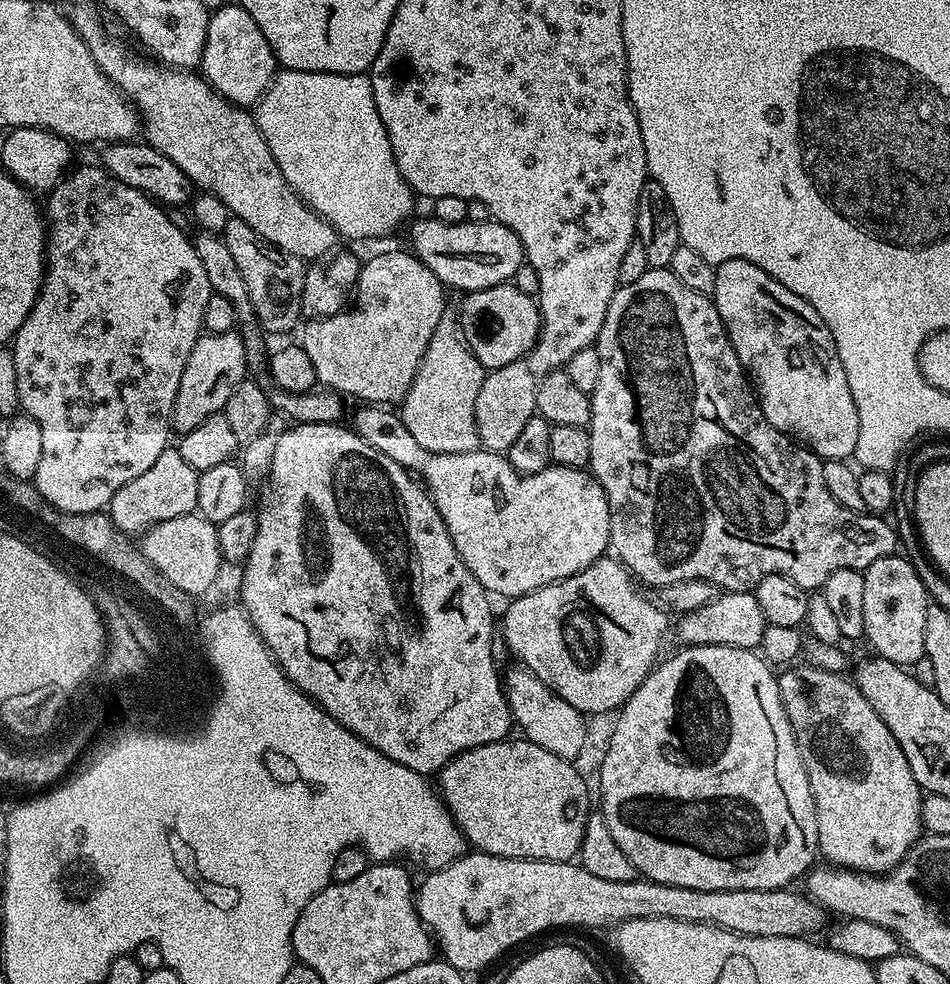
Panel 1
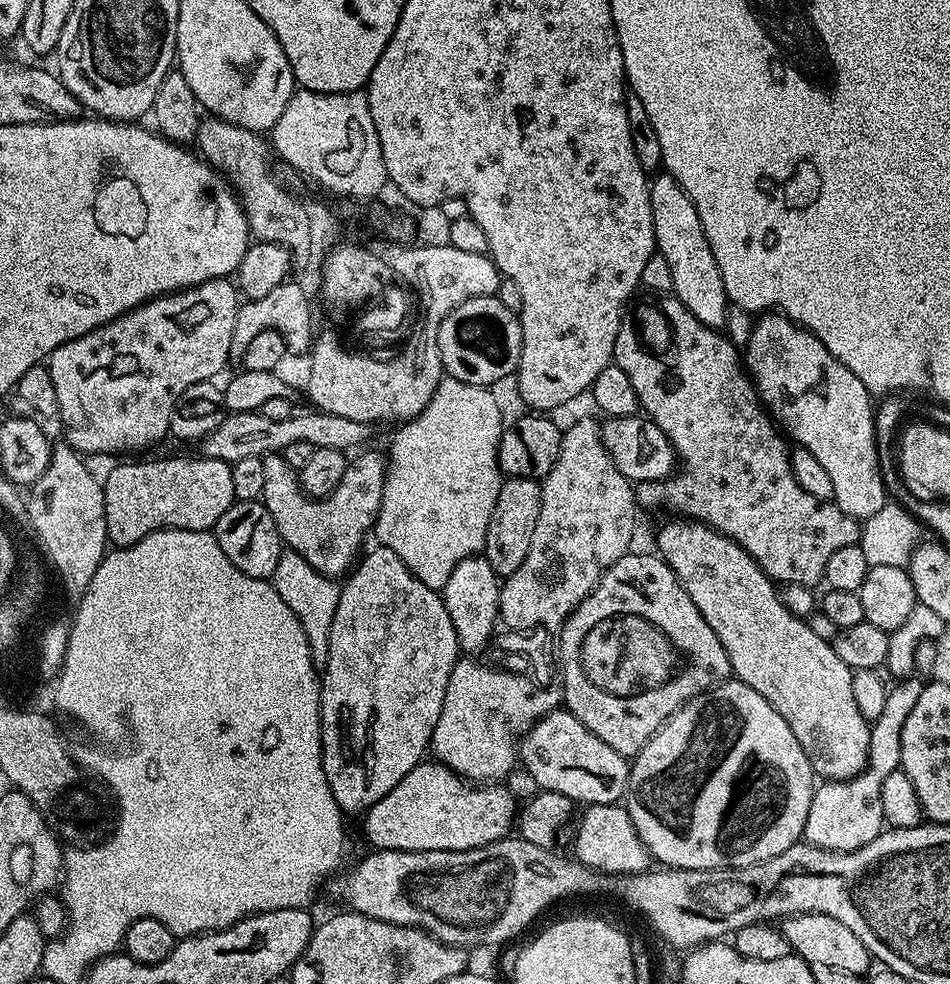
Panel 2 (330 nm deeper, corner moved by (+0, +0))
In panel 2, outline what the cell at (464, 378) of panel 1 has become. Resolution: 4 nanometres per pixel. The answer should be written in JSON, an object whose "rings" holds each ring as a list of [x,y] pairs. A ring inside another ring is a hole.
{"rings":[[[445,375],[434,390],[430,402],[424,404],[421,412],[412,417],[411,420],[403,421],[397,427],[400,429],[393,434],[392,445],[389,446],[388,452],[386,451],[384,489],[382,490],[380,509],[376,515],[374,536],[380,539],[377,540],[379,547],[394,550],[394,554],[398,554],[398,558],[402,558],[402,562],[406,562],[410,574],[414,574],[414,578],[418,578],[418,582],[426,582],[426,586],[437,590],[442,590],[446,586],[447,580],[450,579],[450,570],[454,570],[454,566],[458,566],[458,562],[483,553],[486,542],[486,526],[490,526],[490,514],[494,514],[494,502],[498,502],[498,490],[502,483],[502,473],[498,462],[498,446],[505,425],[500,424],[500,404],[492,392],[495,391],[491,387],[474,386],[470,382],[458,382],[458,378]]]}

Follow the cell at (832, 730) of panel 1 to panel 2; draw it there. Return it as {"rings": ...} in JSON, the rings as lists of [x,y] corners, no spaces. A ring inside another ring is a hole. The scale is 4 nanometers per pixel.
{"rings":[[[691,518],[668,519],[672,520],[666,521],[656,532],[657,549],[655,548],[655,551],[660,559],[667,562],[670,566],[670,570],[678,578],[682,590],[686,590],[686,594],[690,594],[690,602],[694,602],[694,606],[698,606],[698,614],[702,614],[702,618],[706,618],[706,623],[710,625],[710,630],[714,630],[714,634],[718,634],[718,642],[722,642],[722,646],[730,658],[732,676],[735,679],[741,680],[746,686],[750,686],[750,690],[758,690],[758,694],[762,694],[762,698],[766,698],[766,702],[770,702],[770,706],[774,706],[774,710],[778,710],[778,714],[782,714],[782,718],[786,718],[786,726],[790,726],[791,732],[794,733],[794,738],[798,738],[798,746],[802,746],[813,773],[817,777],[824,776],[820,778],[829,781],[849,780],[857,776],[868,765],[868,751],[870,750],[870,734],[872,730],[870,721],[862,718],[862,710],[858,710],[858,702],[854,702],[853,669],[848,668],[846,662],[842,662],[842,658],[838,658],[838,654],[834,654],[829,641],[814,635],[814,630],[810,630],[807,619],[790,614],[790,610],[786,610],[786,606],[782,606],[780,593],[772,577],[762,571],[758,566],[758,562],[754,562],[754,558],[750,558],[750,554],[746,554],[746,550],[742,550],[742,546],[738,546],[738,542],[726,538],[720,532],[716,532],[713,528],[708,527],[707,524],[700,523],[699,520]]]}

